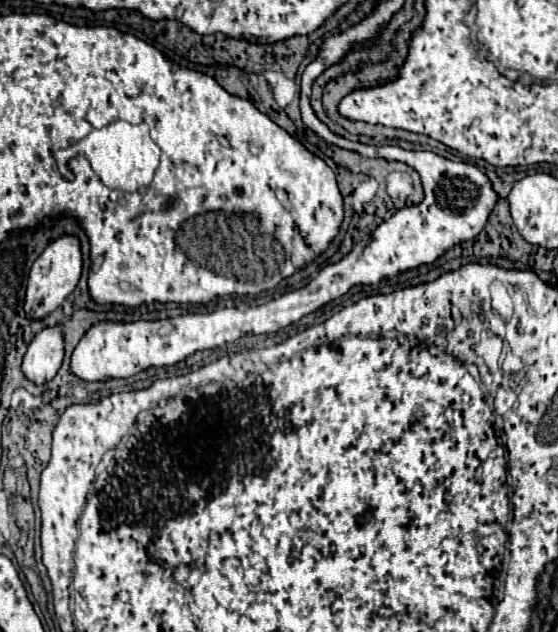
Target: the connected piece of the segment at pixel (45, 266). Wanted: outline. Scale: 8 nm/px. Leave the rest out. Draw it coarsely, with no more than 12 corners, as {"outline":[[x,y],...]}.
{"outline":[[76,236],[52,242],[32,264],[24,312],[42,320],[82,274]]}

